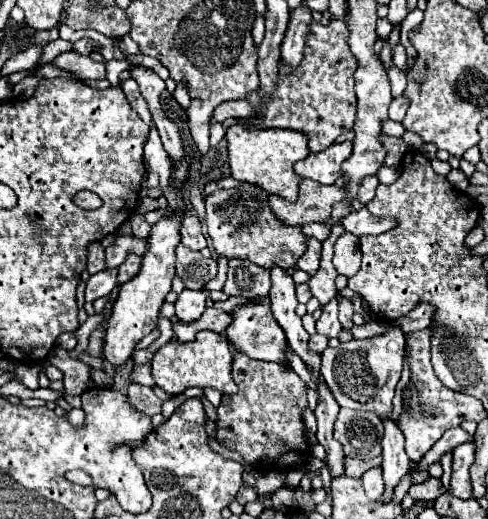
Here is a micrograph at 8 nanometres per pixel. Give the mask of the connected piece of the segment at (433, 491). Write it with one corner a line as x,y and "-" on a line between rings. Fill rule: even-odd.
428,478
428,480
424,480
424,482
420,482
420,484
412,484
410,486
410,490
408,490
408,494
414,498
414,500
422,500
422,502
426,502
426,500
436,500
440,494
444,494
444,484
438,480
438,478

